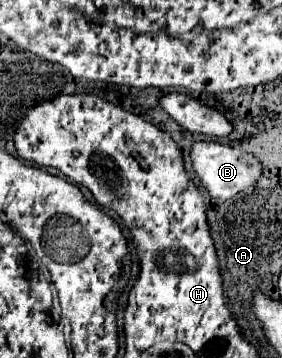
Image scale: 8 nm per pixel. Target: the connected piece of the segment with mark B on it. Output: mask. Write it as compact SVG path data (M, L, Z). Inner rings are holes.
M195 142L191 148L191 160L193 160L195 174L201 178L211 198L219 198L219 200L233 198L235 194L253 186L261 176L261 162L257 160L257 156L217 142Z

